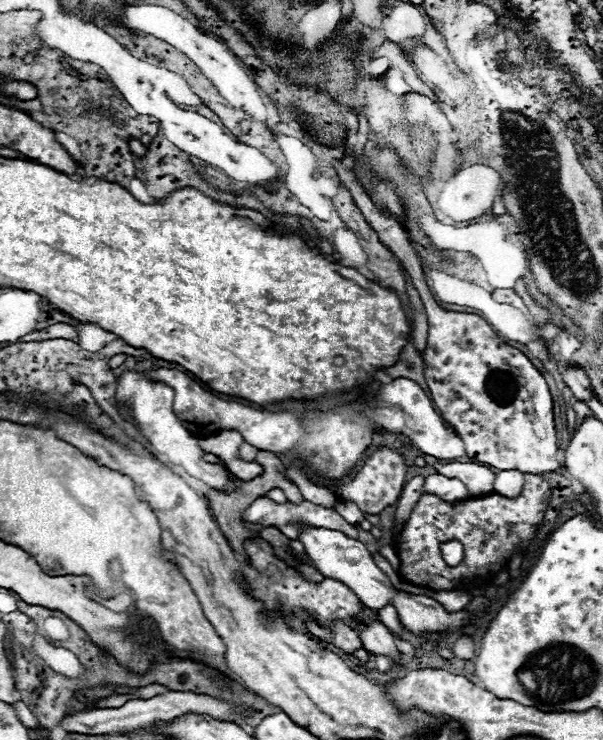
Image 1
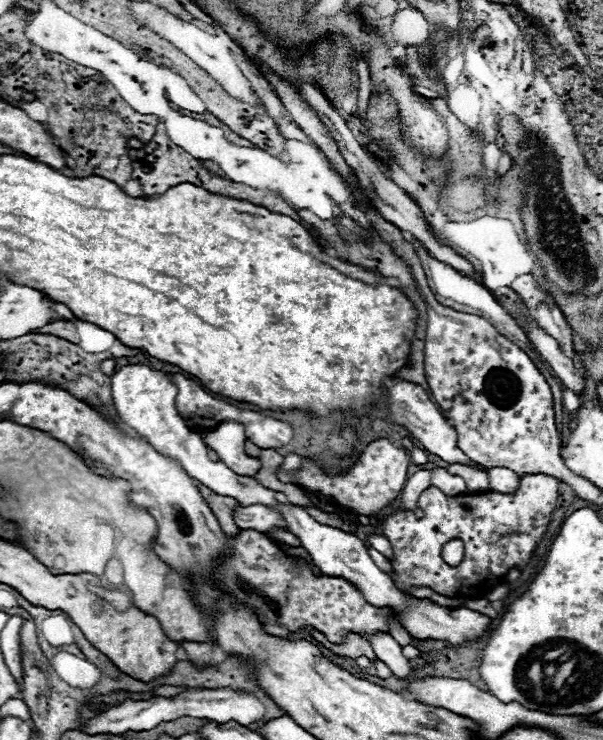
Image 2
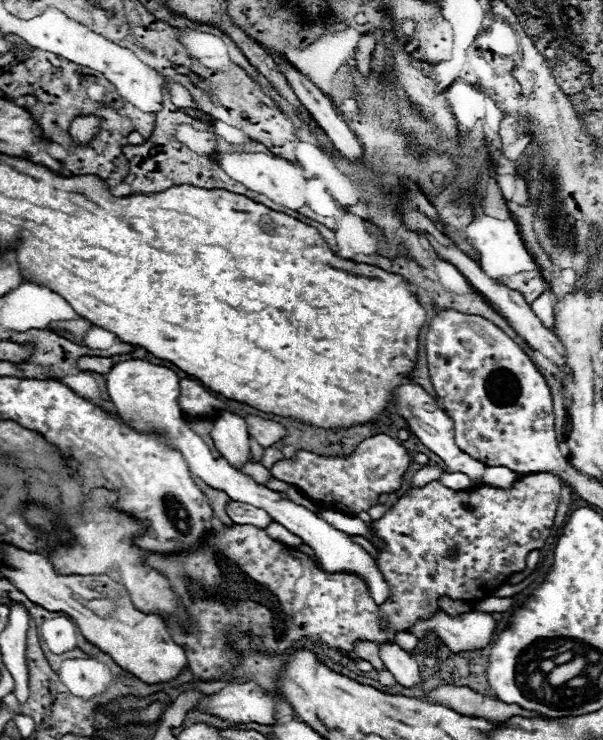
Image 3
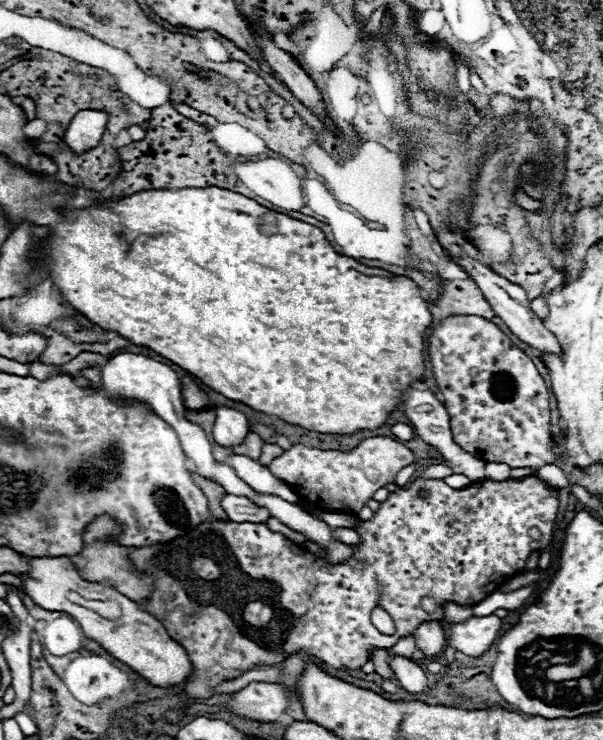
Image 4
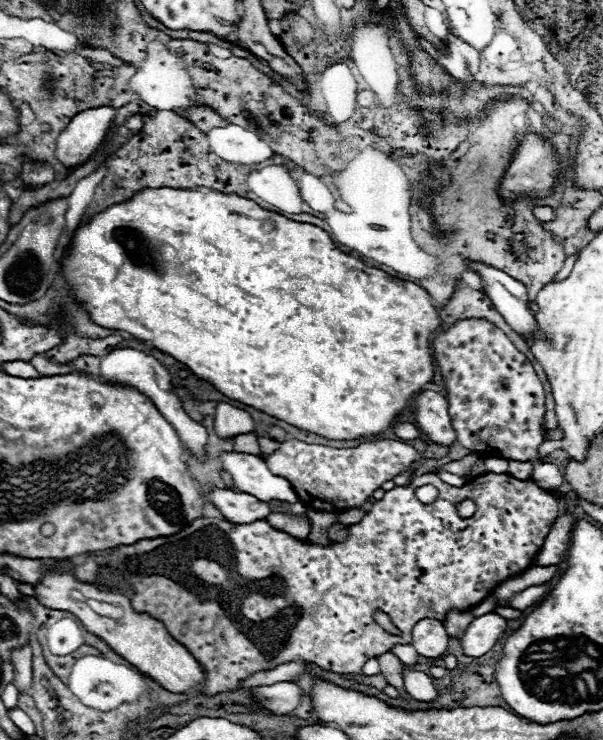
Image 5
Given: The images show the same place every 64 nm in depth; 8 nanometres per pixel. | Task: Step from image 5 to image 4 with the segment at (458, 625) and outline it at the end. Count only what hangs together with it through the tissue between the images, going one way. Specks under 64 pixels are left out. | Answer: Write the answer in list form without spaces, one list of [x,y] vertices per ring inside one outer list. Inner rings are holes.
[[[446,602],[444,604],[444,618],[448,622],[462,622],[466,618],[472,616],[472,608],[470,606],[458,606],[454,602]]]

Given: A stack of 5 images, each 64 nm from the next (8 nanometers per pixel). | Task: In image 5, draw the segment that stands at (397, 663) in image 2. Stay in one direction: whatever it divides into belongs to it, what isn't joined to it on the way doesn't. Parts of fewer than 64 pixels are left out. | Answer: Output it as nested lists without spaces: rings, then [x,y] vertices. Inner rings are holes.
[[[404,666],[402,670],[402,678],[404,678],[404,688],[406,692],[416,698],[416,700],[434,700],[438,696],[438,690],[432,684],[432,678],[420,670],[414,670],[410,666]]]

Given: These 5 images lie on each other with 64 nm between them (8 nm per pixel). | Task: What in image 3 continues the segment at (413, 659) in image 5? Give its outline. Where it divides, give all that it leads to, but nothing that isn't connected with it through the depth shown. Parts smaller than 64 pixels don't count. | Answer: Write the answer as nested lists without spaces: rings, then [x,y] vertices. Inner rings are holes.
[[[396,632],[396,644],[402,648],[402,650],[414,650],[418,646],[418,638],[412,636],[410,632]]]

